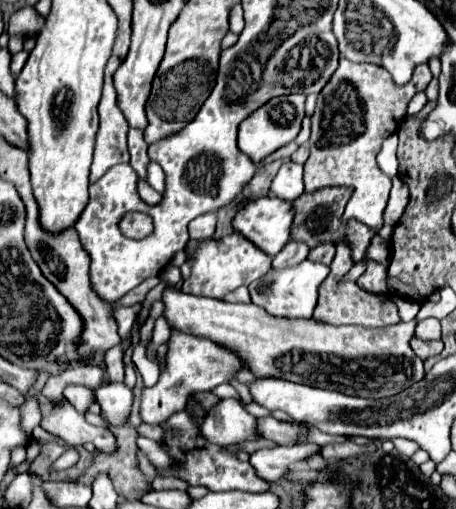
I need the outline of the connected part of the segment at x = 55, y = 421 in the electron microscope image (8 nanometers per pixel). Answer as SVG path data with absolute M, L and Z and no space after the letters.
M38 394L42 406L42 422L40 426L56 436L60 436L70 446L82 446L92 442L100 452L116 452L116 438L108 428L92 426L80 416L70 402L62 402L58 408L52 408L52 402Z

